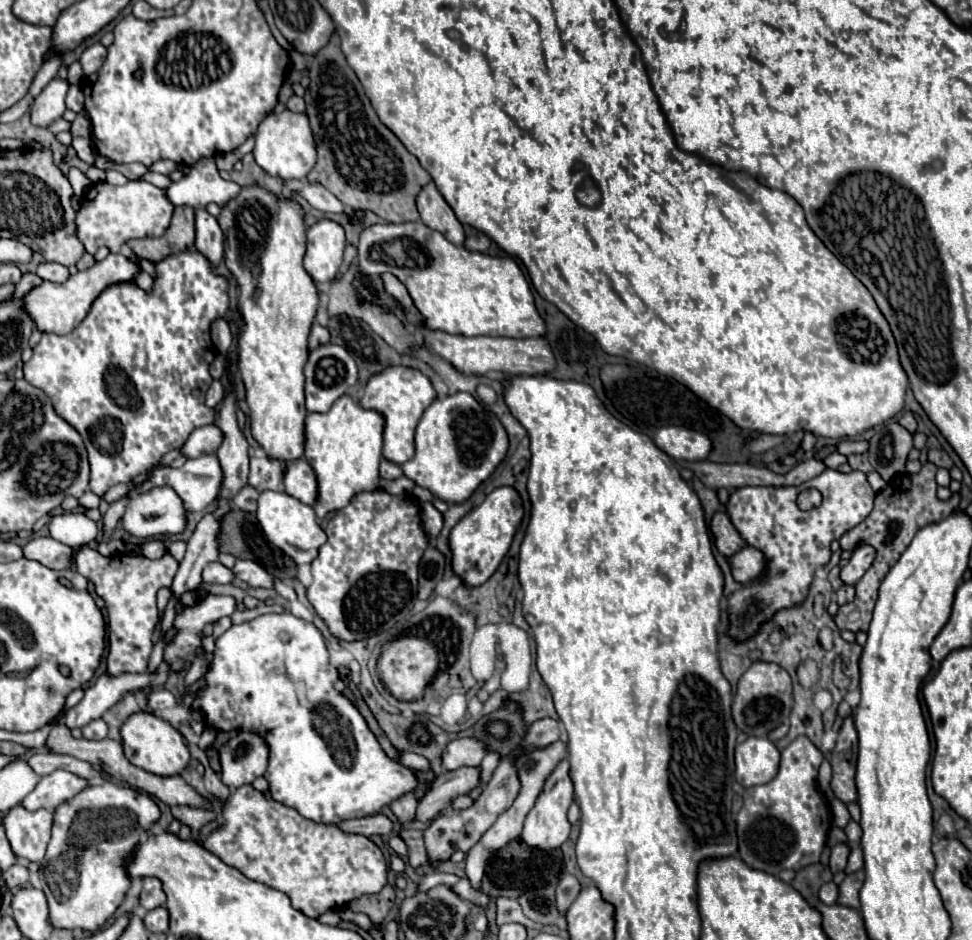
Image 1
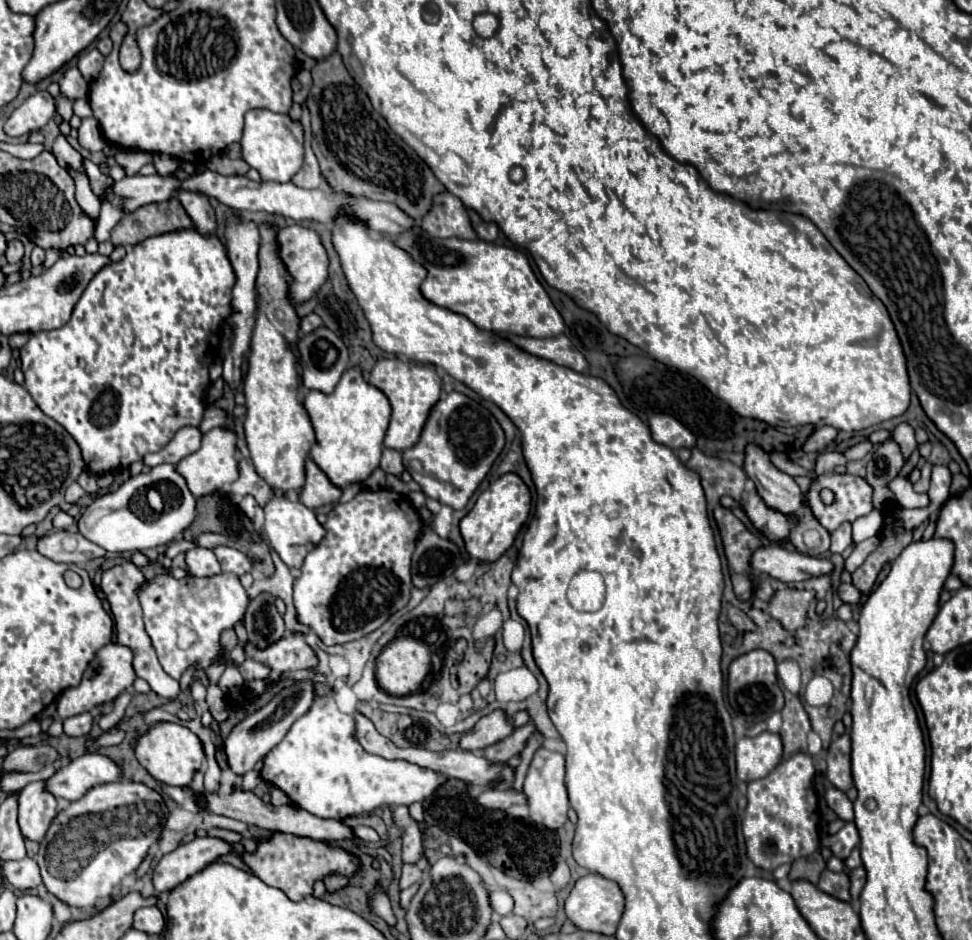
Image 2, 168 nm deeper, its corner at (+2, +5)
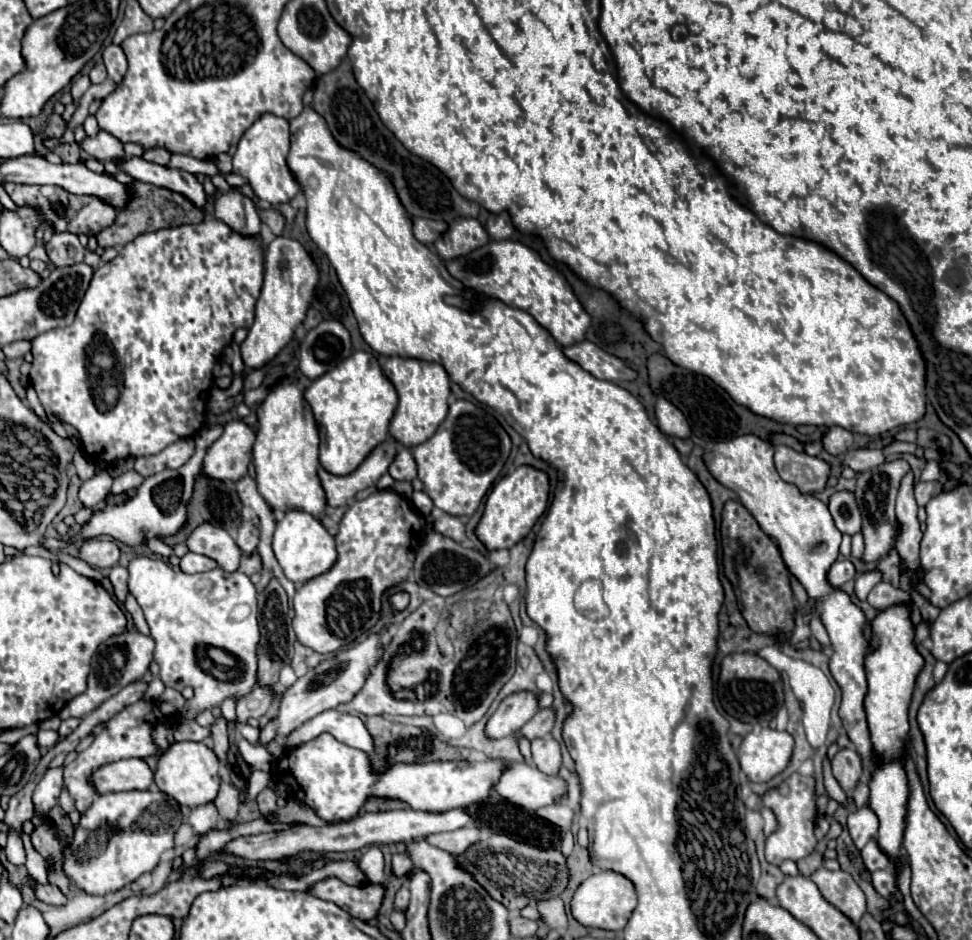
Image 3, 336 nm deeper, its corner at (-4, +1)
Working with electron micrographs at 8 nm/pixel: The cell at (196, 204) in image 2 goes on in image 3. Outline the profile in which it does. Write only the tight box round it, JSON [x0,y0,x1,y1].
[121,158,207,208]

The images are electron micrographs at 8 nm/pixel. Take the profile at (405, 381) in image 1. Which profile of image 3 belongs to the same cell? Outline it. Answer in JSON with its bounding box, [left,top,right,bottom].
[381,356,449,448]

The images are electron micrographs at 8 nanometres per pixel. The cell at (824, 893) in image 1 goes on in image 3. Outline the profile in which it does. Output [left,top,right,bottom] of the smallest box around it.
[811,868,865,924]

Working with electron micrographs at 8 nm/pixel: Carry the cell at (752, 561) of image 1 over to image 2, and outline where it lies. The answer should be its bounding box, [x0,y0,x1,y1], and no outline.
[751,546,835,582]

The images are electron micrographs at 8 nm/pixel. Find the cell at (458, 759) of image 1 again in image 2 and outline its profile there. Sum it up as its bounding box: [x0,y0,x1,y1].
[459,710,513,750]

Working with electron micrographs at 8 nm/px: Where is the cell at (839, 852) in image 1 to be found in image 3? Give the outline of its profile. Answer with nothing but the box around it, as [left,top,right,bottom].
[847,806,879,850]

